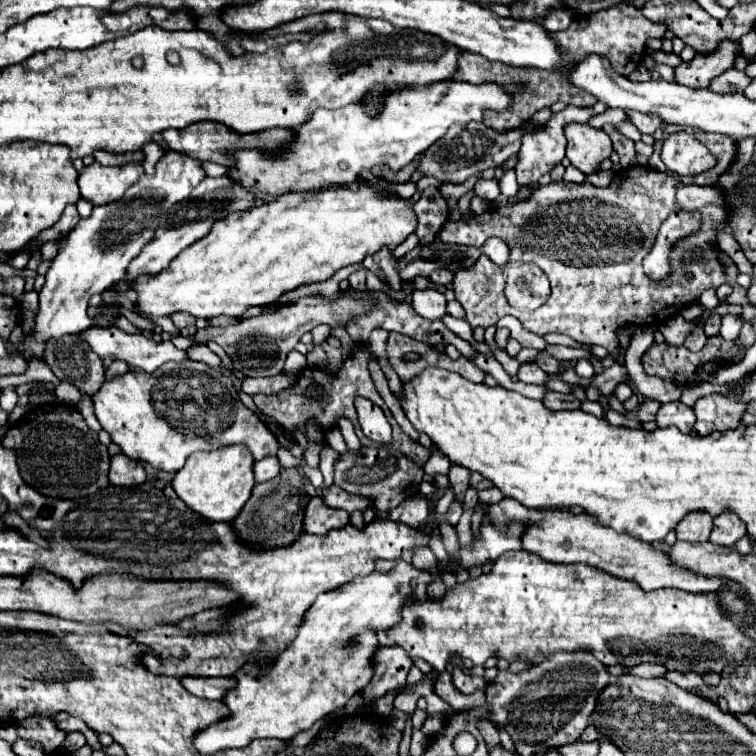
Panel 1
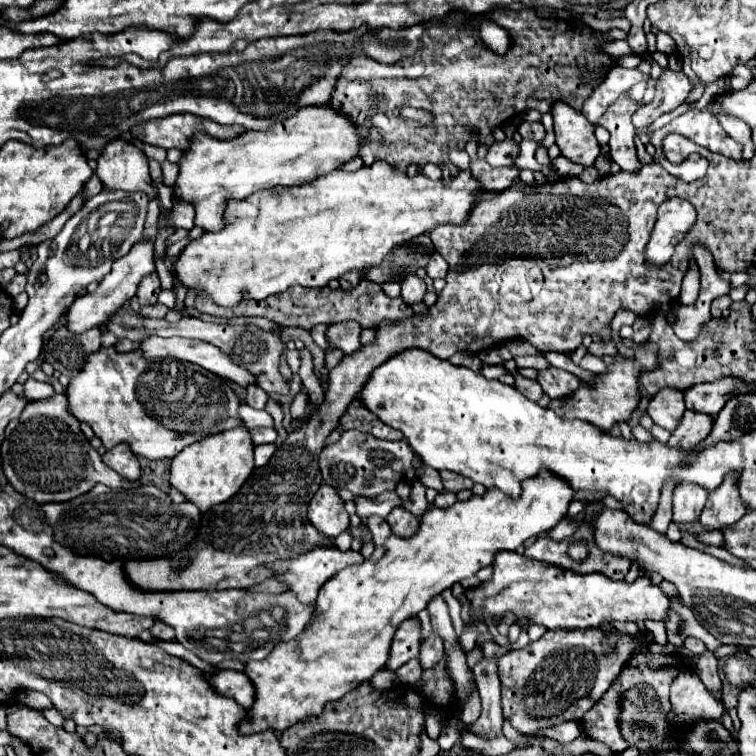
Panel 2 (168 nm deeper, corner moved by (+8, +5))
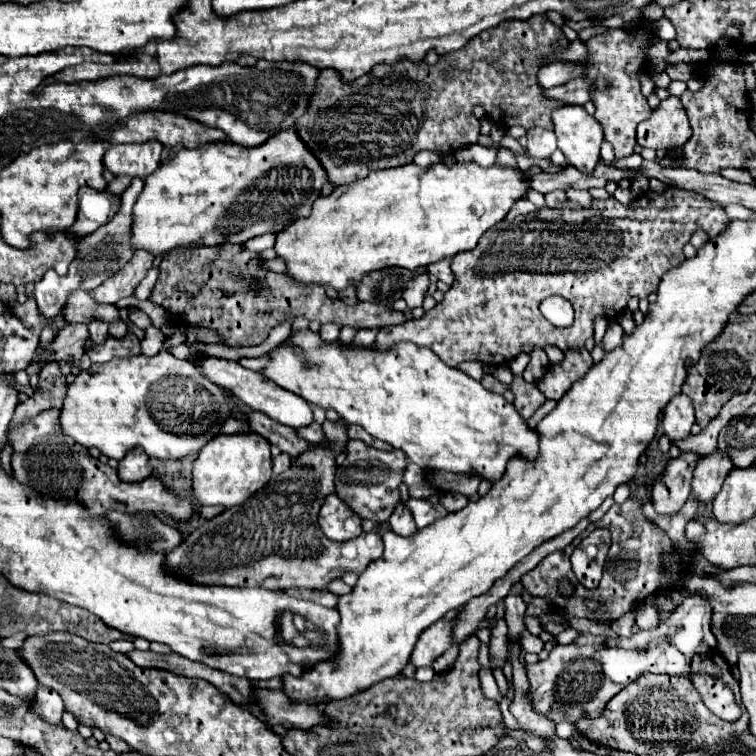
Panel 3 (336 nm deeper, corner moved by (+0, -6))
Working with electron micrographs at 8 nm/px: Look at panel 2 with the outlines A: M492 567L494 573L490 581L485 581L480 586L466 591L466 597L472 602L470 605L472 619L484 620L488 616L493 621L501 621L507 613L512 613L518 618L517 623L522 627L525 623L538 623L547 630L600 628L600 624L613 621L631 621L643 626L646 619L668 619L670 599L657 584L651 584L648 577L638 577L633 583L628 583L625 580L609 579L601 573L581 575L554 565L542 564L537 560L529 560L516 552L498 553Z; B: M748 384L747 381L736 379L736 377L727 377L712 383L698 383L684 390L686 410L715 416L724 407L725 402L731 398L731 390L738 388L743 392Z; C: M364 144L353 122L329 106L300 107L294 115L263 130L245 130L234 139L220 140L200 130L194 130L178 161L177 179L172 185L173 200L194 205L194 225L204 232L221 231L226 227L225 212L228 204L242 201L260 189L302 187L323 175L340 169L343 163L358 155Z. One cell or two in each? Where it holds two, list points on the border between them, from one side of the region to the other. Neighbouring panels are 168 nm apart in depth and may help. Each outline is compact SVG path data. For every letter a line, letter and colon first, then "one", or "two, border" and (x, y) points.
A: one
B: one
C: one

